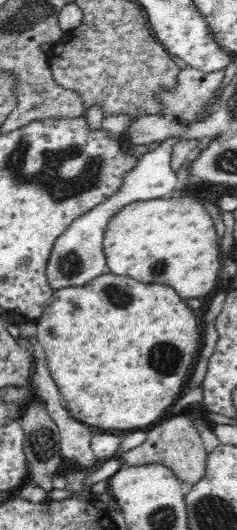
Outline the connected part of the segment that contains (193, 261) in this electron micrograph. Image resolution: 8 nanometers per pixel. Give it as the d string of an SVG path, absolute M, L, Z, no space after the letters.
M167 196L150 200L150 202L134 202L124 206L110 222L104 232L104 253L107 265L114 274L128 274L140 282L166 284L172 286L182 298L200 298L210 294L220 278L220 242L216 236L214 218L206 210L206 206L194 198Z

